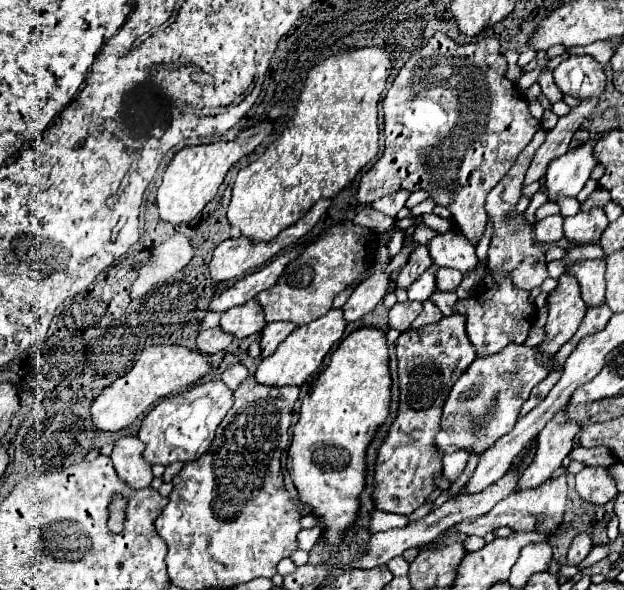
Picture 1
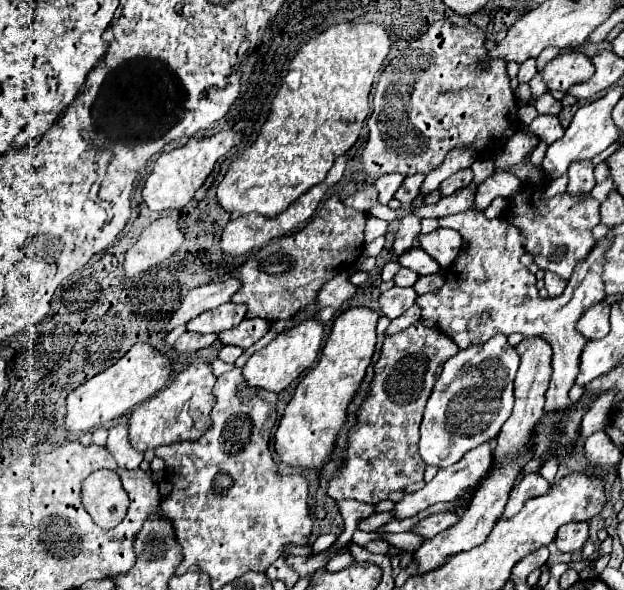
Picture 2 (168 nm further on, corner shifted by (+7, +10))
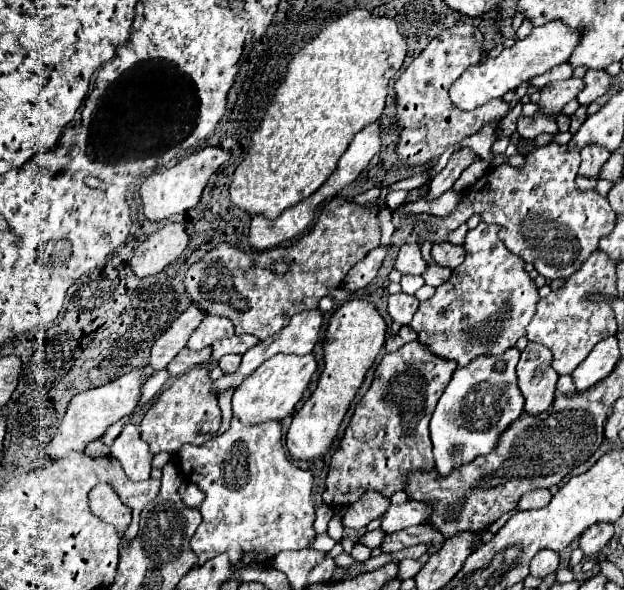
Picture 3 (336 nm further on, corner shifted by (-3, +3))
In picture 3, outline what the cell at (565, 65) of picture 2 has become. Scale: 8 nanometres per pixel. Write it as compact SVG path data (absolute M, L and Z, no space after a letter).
M566 79L566 81L554 81L548 83L542 91L540 91L540 99L538 99L538 107L540 113L544 115L556 115L562 111L562 107L576 99L576 95L582 89L582 79Z

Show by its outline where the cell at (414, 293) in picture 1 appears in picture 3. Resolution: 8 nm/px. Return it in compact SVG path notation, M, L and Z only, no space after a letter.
M402 275L402 291L408 293L408 295L414 295L416 289L420 289L424 285L424 279L422 277L416 277L416 275Z

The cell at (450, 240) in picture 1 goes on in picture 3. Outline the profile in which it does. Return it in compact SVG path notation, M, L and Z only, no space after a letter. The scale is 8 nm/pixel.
M452 243L432 245L432 259L438 265L448 267L448 269L456 269L464 261L464 255L466 255L466 251L460 245L452 245Z

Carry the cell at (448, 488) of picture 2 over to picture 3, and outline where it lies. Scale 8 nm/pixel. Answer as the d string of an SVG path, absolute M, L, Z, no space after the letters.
M406 501L402 505L390 505L388 511L382 517L380 529L384 533L394 533L412 525L422 525L426 521L426 515L430 515L430 507L422 505L418 501Z

